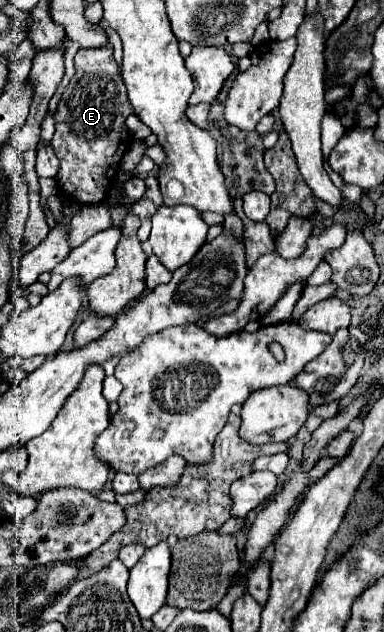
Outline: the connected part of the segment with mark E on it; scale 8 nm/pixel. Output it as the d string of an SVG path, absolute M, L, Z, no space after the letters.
M113 47L79 49L75 55L75 75L53 113L55 135L51 147L61 161L57 181L67 201L93 205L105 199L107 189L115 183L121 157L131 145L131 135L125 127L125 119L131 113L127 89L113 59Z

